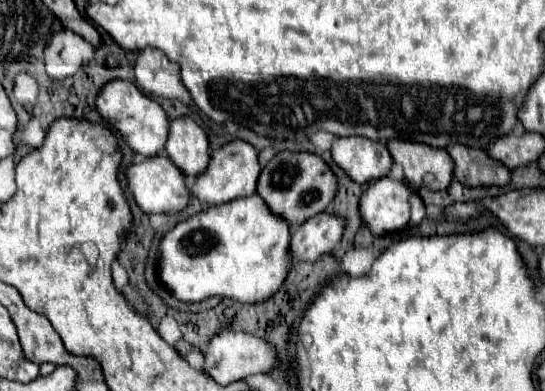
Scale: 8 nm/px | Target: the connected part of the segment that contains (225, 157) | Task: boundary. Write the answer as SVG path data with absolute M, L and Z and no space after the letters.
M232 140L232 142L228 142L222 148L212 152L210 164L208 164L206 172L202 172L198 176L196 184L192 186L192 192L206 206L216 206L216 204L224 204L224 202L236 200L236 198L254 196L260 172L262 172L262 166L258 162L256 146L252 146L250 142L244 142L244 140Z

